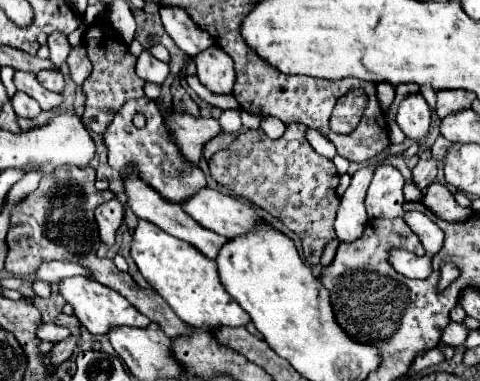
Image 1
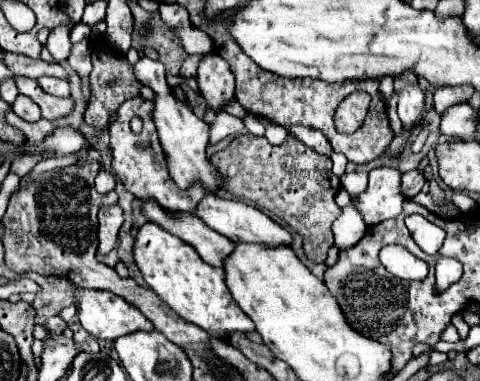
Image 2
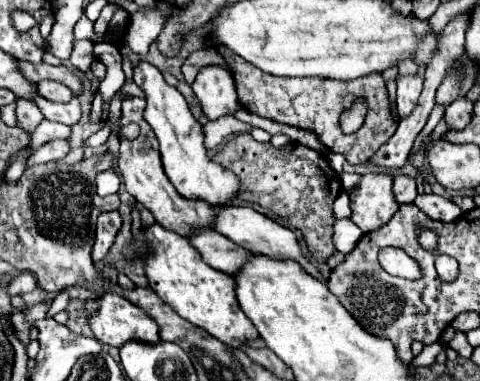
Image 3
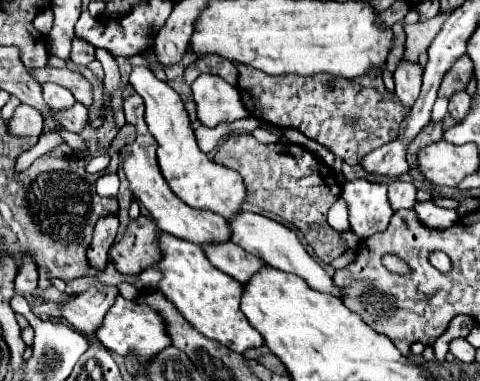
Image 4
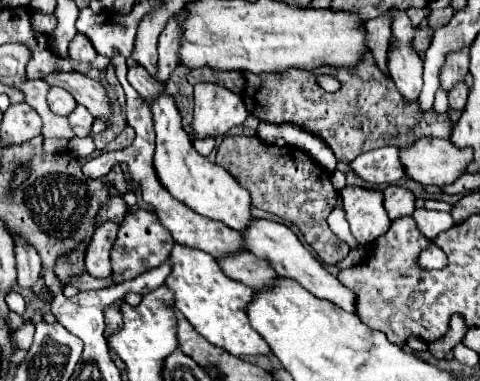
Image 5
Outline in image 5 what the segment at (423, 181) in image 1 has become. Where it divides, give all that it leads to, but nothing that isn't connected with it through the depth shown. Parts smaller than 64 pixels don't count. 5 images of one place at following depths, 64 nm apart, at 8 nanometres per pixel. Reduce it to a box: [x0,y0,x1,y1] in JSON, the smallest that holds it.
[384,184,414,220]

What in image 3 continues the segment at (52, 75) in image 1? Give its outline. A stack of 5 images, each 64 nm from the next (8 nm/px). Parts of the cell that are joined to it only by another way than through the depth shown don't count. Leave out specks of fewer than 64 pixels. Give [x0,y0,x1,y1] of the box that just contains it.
[38,80,72,102]

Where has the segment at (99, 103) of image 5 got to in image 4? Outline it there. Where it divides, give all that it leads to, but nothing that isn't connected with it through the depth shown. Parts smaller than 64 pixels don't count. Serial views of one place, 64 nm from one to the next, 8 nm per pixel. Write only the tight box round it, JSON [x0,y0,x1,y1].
[30,66,92,106]

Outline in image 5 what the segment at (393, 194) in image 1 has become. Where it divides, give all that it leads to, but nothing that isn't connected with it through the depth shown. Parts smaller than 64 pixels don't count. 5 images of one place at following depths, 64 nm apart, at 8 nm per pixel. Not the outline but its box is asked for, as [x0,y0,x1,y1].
[340,186,388,246]

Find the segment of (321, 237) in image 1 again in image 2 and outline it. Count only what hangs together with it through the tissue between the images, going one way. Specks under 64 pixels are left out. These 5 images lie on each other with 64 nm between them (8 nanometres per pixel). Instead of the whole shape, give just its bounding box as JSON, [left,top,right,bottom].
[210,134,340,262]

